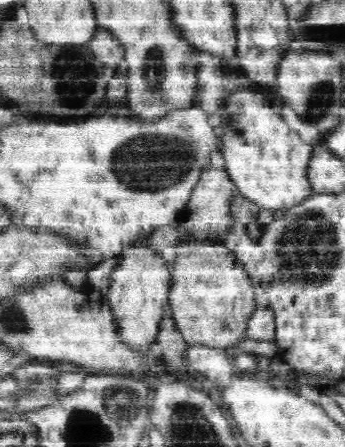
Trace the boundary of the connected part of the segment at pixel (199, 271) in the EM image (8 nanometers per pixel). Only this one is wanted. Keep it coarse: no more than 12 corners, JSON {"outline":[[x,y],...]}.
{"outline":[[218,241],[176,246],[169,304],[187,344],[233,349],[260,308]]}

